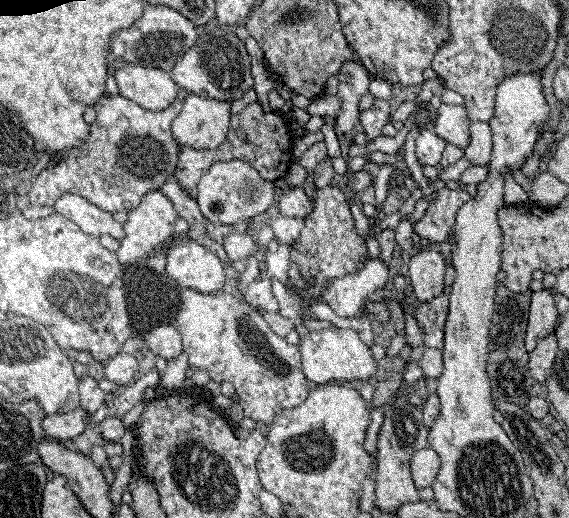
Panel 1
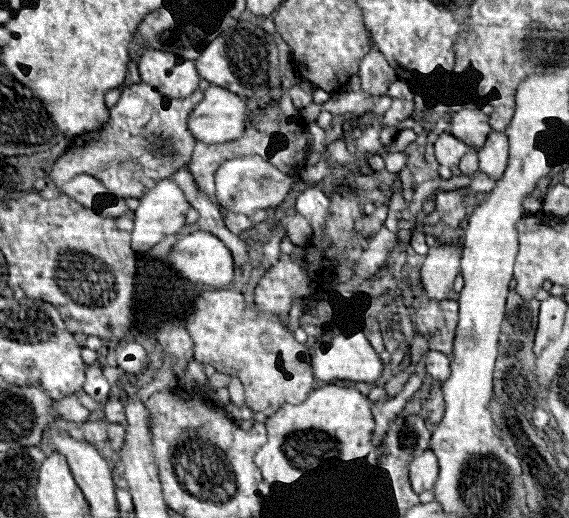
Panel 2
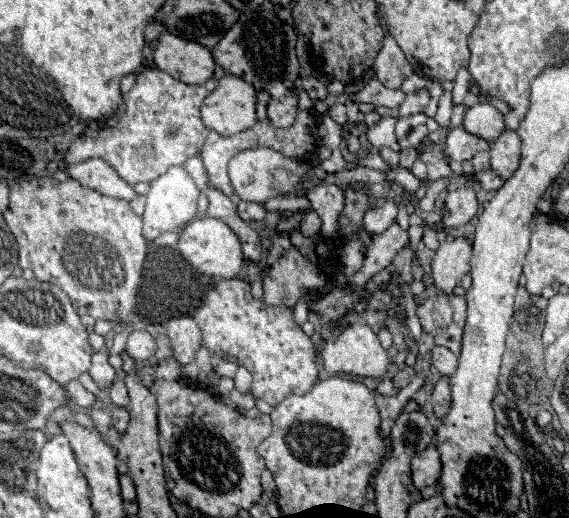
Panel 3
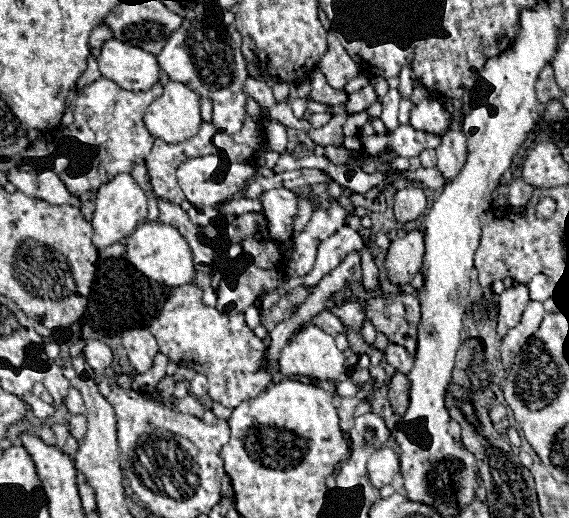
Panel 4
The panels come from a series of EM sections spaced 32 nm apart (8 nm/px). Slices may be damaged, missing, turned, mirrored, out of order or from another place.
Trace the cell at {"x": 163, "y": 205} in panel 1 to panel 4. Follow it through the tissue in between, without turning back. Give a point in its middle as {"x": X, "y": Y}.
{"x": 122, "y": 205}

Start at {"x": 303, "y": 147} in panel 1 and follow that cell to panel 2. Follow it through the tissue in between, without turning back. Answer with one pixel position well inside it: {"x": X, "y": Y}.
{"x": 334, "y": 134}

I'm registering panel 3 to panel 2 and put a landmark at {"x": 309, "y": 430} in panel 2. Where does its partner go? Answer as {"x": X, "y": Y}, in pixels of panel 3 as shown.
{"x": 313, "y": 422}

